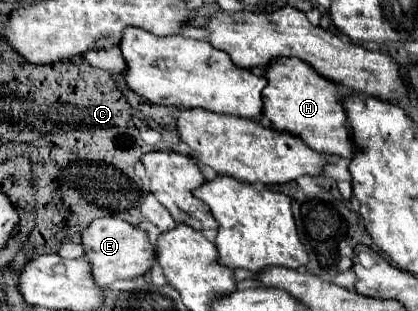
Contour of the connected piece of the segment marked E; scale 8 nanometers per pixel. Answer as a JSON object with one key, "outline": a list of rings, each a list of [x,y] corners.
{"outline":[[[119,217],[95,219],[89,225],[89,229],[83,233],[83,247],[85,247],[85,257],[93,267],[95,283],[101,287],[109,287],[119,279],[135,279],[147,275],[153,267],[157,253],[157,247],[155,243],[151,243],[147,231],[141,231]]]}

